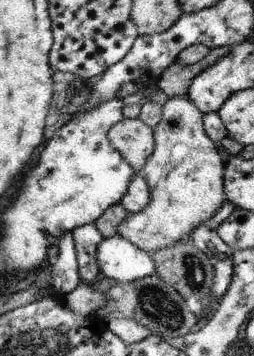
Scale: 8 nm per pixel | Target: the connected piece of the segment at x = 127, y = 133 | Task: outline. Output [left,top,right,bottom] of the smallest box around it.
[110,119,155,172]

